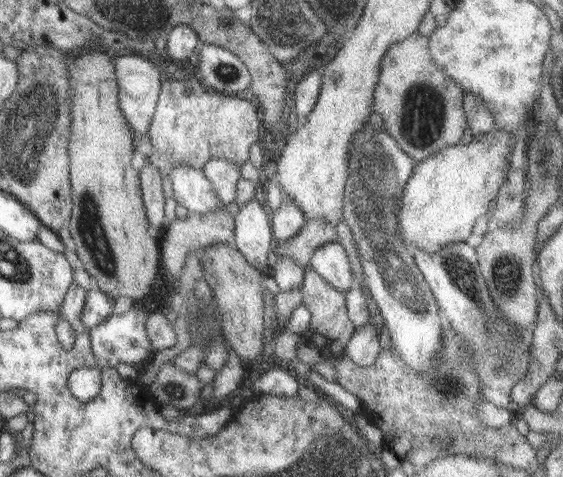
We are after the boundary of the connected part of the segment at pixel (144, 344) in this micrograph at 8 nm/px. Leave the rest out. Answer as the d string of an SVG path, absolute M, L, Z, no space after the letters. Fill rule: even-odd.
M130 310L120 315L108 317L102 324L90 329L91 351L97 360L97 366L111 366L117 368L118 364L138 364L146 362L157 353L145 329L145 322L141 321L140 314Z

